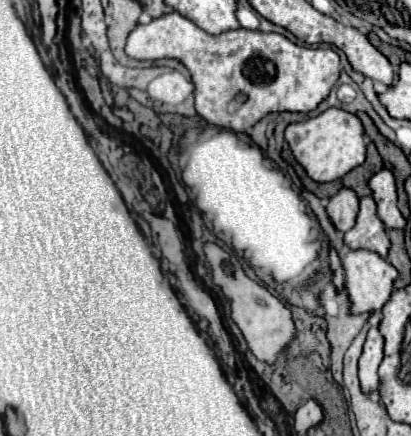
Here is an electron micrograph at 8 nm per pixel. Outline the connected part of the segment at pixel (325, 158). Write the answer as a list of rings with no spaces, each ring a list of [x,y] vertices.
[[[330,107],[318,117],[292,123],[286,129],[286,141],[296,157],[296,161],[306,169],[310,179],[316,183],[328,183],[342,179],[348,171],[362,165],[366,159],[364,127],[354,113],[348,113],[338,107]]]

